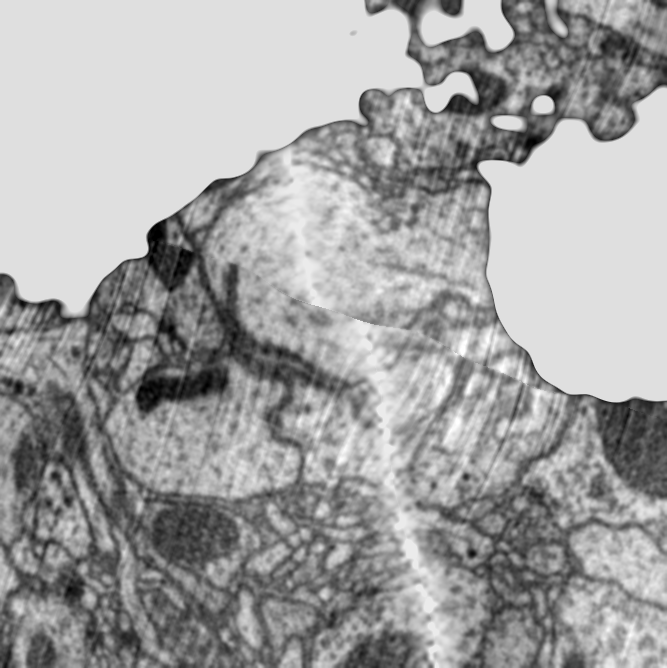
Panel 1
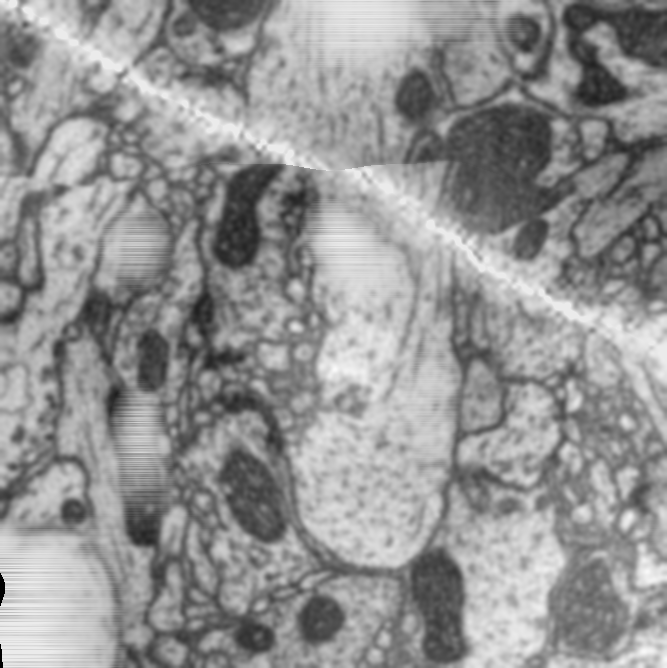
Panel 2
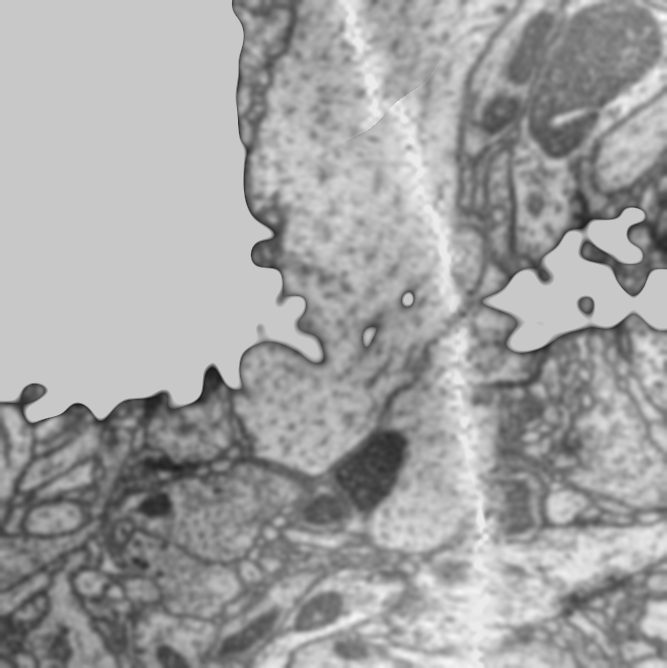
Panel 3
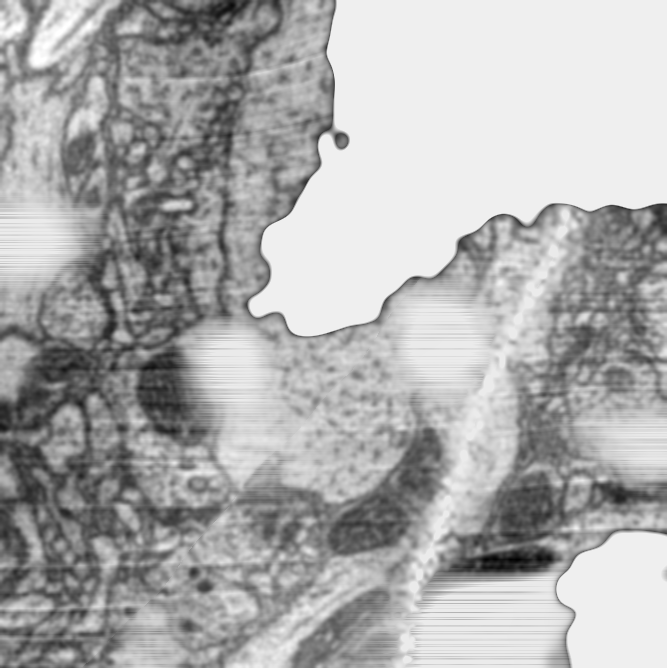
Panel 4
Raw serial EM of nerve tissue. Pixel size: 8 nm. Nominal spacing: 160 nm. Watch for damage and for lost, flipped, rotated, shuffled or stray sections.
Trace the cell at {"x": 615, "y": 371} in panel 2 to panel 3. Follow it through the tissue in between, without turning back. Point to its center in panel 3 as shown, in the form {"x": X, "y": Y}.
{"x": 619, "y": 462}

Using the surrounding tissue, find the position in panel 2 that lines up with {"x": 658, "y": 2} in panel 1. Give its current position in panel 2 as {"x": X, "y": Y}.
{"x": 100, "y": 82}

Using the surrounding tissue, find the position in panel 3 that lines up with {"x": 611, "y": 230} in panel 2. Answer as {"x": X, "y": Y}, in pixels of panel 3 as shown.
{"x": 666, "y": 146}

